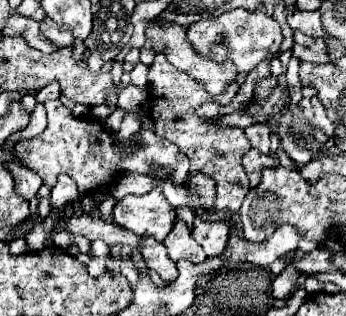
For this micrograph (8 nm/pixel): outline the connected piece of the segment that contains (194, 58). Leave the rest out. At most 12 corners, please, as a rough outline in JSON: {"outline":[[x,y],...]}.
{"outline":[[147,22],[153,50],[219,96],[237,78],[231,60],[215,62],[189,44],[185,28]]}

